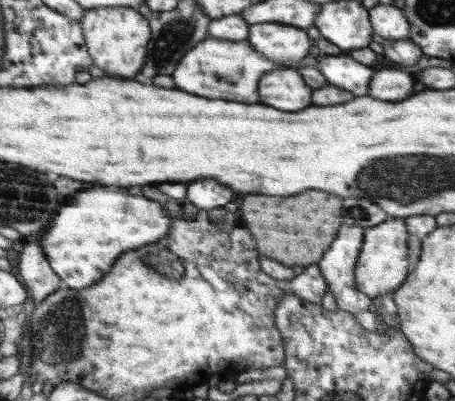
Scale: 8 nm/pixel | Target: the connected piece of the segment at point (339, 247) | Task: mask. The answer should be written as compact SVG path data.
M344 225L342 233L338 233L338 241L330 245L330 253L326 253L326 257L322 257L322 261L317 263L338 304L337 309L352 315L368 310L370 305L375 303L368 295L359 291L355 283L355 268L364 241L364 230L362 227Z

